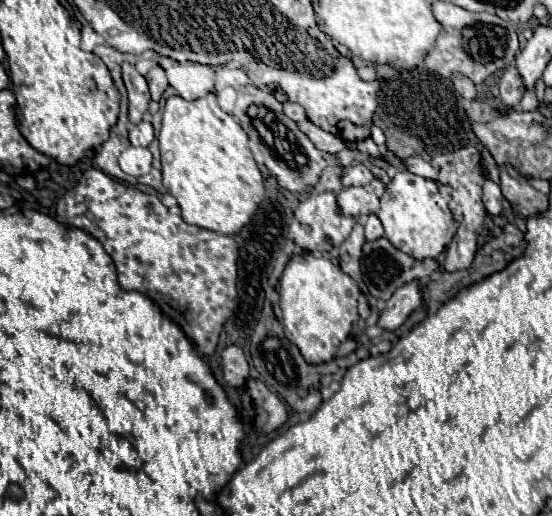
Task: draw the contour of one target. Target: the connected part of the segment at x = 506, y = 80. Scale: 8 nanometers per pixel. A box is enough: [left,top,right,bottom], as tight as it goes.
[500,66,526,106]

